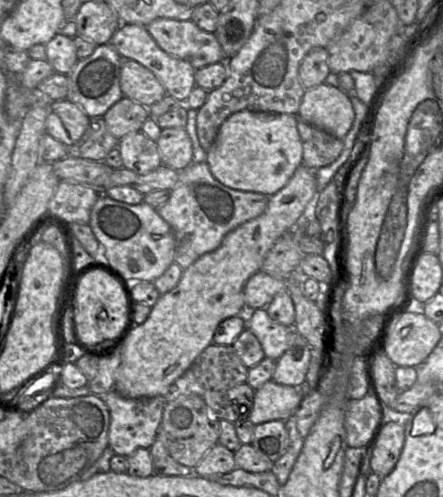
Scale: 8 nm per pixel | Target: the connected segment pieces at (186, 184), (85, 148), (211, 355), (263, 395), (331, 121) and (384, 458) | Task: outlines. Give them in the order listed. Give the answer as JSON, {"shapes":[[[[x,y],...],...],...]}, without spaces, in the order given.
{"shapes":[[[[207,162],[191,163],[179,171],[169,200],[156,208],[176,238],[174,262],[185,270],[202,255],[217,249],[230,231],[261,215],[267,208],[269,197],[226,187],[214,178]]],[[[90,117],[82,138],[68,147],[68,156],[103,161],[112,149],[117,148],[119,141],[109,132],[103,117]]],[[[212,343],[197,356],[190,368],[173,382],[164,396],[165,401],[169,403],[179,397],[197,395],[205,401],[216,419],[234,423],[238,420],[238,415],[233,410],[227,393],[229,389],[246,383],[248,370],[233,346]]],[[[272,380],[255,390],[253,409],[248,419],[256,426],[274,420],[286,421],[296,412],[304,389],[280,385]]],[[[322,83],[305,90],[297,117],[343,140],[352,126],[354,110],[346,95]]],[[[381,420],[375,440],[371,445],[370,467],[381,477],[395,467],[405,441],[405,427],[394,420]]]]}

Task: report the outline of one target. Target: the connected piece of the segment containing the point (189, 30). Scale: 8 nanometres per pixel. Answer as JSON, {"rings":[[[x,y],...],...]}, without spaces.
{"rings":[[[157,18],[146,29],[163,51],[189,61],[196,70],[227,61],[214,33],[200,29],[191,20]]]}

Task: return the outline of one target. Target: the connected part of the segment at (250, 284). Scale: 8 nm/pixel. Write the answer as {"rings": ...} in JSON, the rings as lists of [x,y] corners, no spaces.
{"rings":[[[258,271],[246,282],[243,293],[247,311],[266,308],[281,291],[287,290],[287,281]]]}

